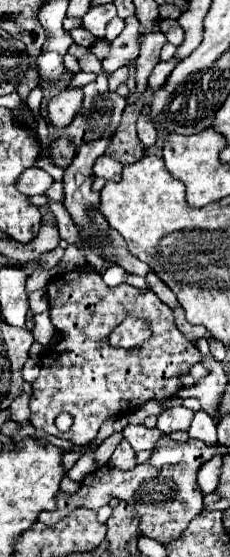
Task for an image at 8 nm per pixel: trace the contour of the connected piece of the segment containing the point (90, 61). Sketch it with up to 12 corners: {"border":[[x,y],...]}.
{"border":[[95,55],[78,59],[83,72],[103,73],[102,63]]}

